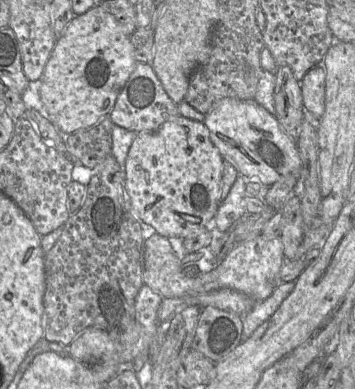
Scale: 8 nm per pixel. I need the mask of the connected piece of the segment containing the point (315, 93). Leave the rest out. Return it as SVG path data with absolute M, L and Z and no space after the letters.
M322 66L311 68L300 81L303 108L318 120L325 110L326 72Z

